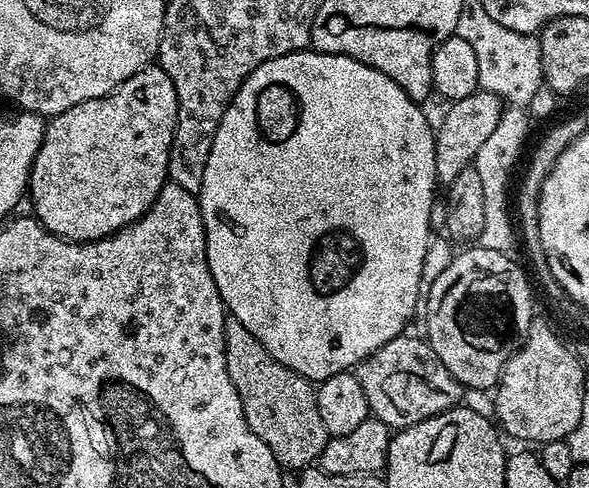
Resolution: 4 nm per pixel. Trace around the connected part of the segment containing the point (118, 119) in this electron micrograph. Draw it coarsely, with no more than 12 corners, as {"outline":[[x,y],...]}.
{"outline":[[143,66],[46,123],[34,217],[72,241],[142,218],[177,92]]}

